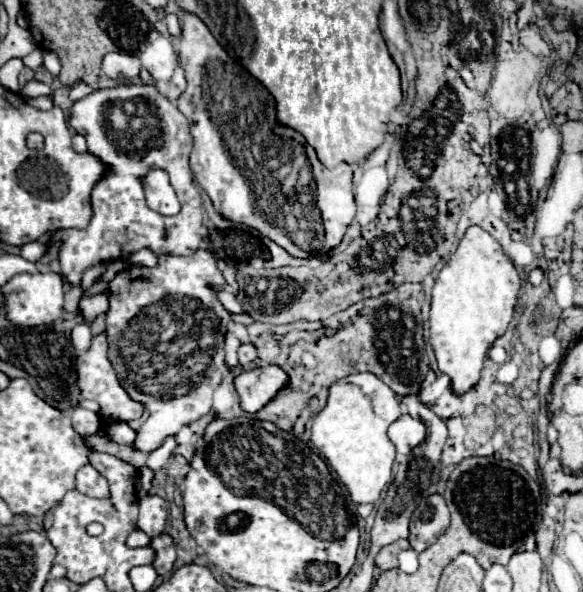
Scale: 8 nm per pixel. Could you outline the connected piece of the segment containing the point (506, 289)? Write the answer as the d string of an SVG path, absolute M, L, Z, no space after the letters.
M470 226L432 288L430 344L436 352L438 368L450 376L454 392L464 394L480 378L486 352L512 320L518 290L520 276L504 256L502 246L480 226Z

